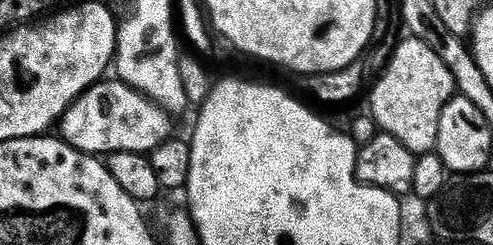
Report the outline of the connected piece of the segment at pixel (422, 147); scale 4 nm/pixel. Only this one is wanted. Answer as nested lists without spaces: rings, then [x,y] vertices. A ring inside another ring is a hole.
[[[411,36],[404,40],[398,43],[389,66],[374,83],[368,112],[380,132],[399,139],[413,154],[431,153],[436,150],[439,139],[439,115],[443,115],[443,107],[457,93],[457,84],[451,71],[447,71],[447,63],[427,43]]]

